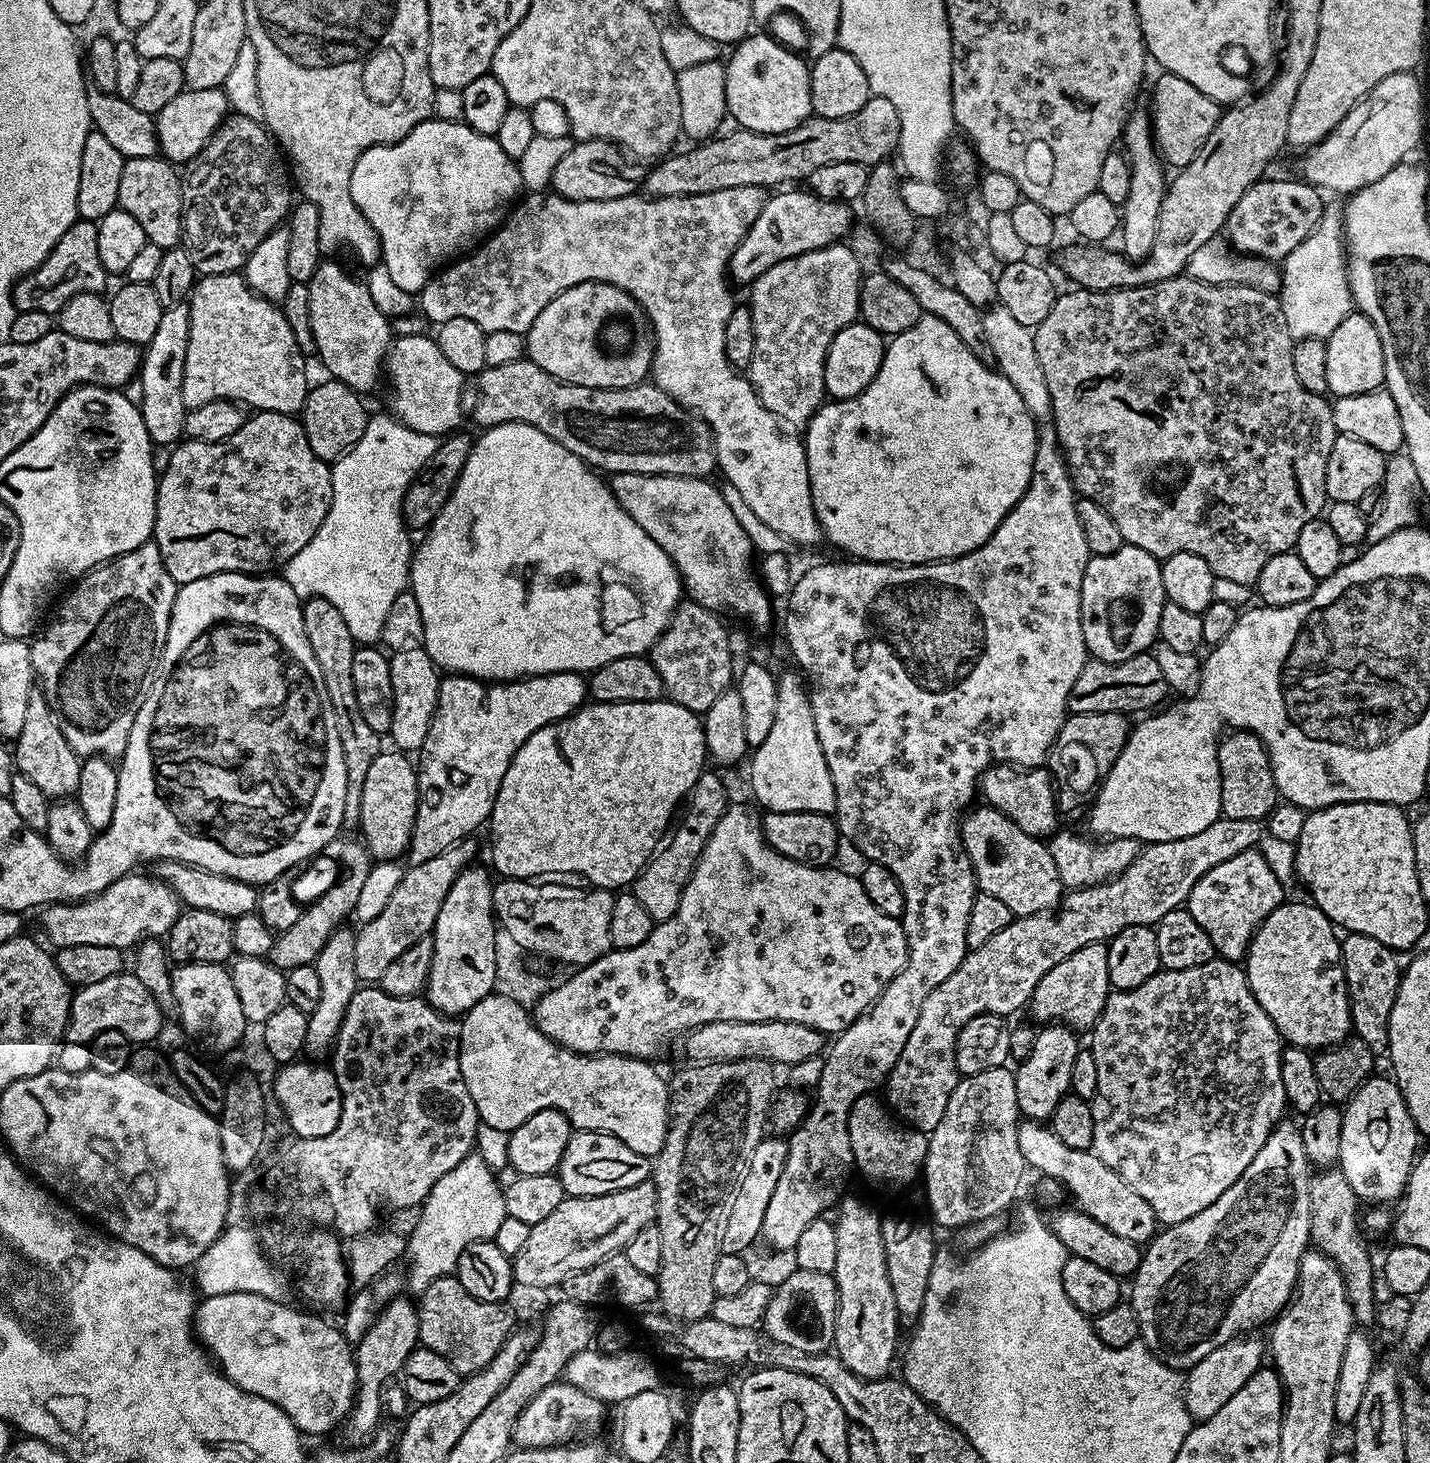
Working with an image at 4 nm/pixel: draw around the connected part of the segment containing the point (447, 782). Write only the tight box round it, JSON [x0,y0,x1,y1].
[406,672,588,865]

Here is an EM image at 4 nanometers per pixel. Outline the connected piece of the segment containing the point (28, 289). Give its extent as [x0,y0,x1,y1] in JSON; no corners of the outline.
[12,218,110,314]

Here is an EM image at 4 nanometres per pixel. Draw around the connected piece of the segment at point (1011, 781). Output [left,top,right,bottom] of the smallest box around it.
[978,762,1058,838]

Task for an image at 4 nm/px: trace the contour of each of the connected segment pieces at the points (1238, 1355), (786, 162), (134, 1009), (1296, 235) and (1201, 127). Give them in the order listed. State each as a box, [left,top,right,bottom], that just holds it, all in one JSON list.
[[1184,1334,1266,1421],[642,95,900,198],[64,974,165,1046],[1226,178,1326,262],[1150,71,1222,170]]

